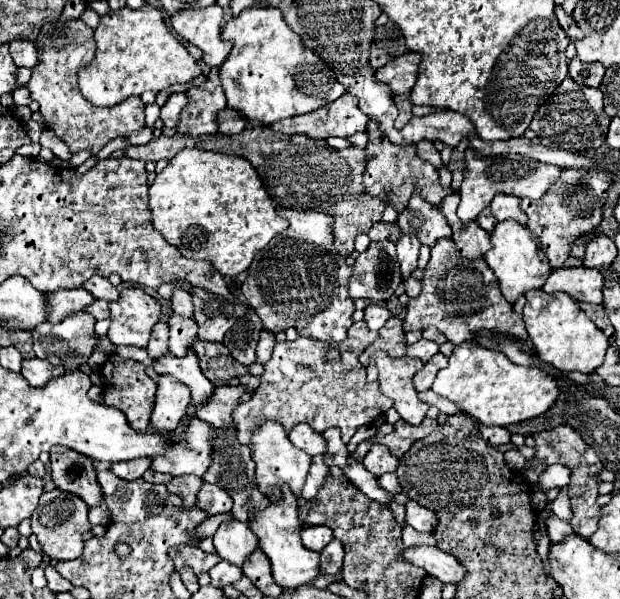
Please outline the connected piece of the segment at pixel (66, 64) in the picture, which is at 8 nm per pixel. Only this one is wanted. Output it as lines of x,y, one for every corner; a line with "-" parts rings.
81,18
45,20
35,38
35,48
39,62
27,82
27,90
31,98
39,102
45,124
71,148
71,152
91,150
95,156
109,140
145,128
145,104
139,96
131,96
113,108
97,108
79,92
77,73
95,58
96,50
93,30

